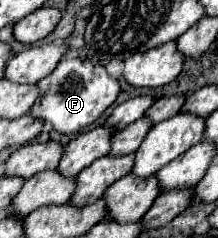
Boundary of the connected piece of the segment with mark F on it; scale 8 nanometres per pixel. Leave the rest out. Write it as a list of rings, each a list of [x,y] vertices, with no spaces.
[[[64,57],[50,77],[38,81],[38,87],[42,89],[42,95],[30,109],[30,115],[38,115],[46,123],[52,123],[58,133],[76,133],[82,127],[94,123],[120,93],[118,79],[110,77],[104,65],[92,63],[90,59],[72,57]]]

